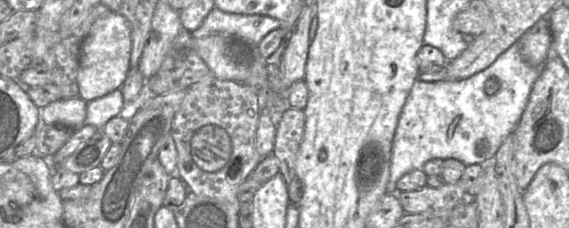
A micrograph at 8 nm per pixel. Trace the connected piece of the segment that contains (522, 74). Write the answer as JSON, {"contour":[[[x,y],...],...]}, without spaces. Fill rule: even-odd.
{"contour":[[[517,40],[492,65],[467,79],[425,82],[417,78],[402,108],[395,130],[390,161],[390,176],[386,192],[397,194],[396,183],[402,176],[413,170],[423,169],[424,164],[434,158],[442,160],[456,159],[465,166],[480,164],[483,168],[484,165],[492,164],[502,142],[514,132],[518,125],[527,105],[533,84],[539,77],[542,68],[543,65],[532,67],[522,59]],[[491,77],[499,80],[500,89],[494,95],[487,95],[484,91],[484,84]],[[479,141],[488,142],[486,152],[478,152],[477,144]]]}

